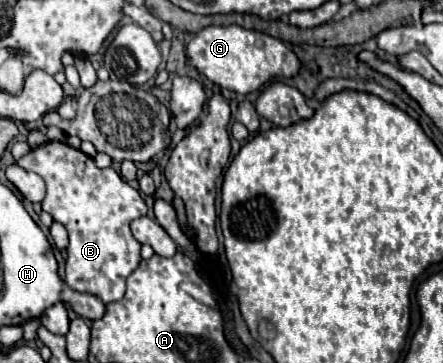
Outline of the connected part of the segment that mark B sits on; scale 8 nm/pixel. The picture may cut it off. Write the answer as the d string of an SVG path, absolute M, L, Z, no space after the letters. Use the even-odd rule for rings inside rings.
M47 142L19 158L17 164L45 180L47 196L43 210L49 212L53 220L65 224L69 232L65 282L73 290L99 296L103 302L121 300L127 276L141 262L141 244L133 238L129 228L135 218L147 214L147 204L141 194L113 168L97 168L93 158L63 142Z

